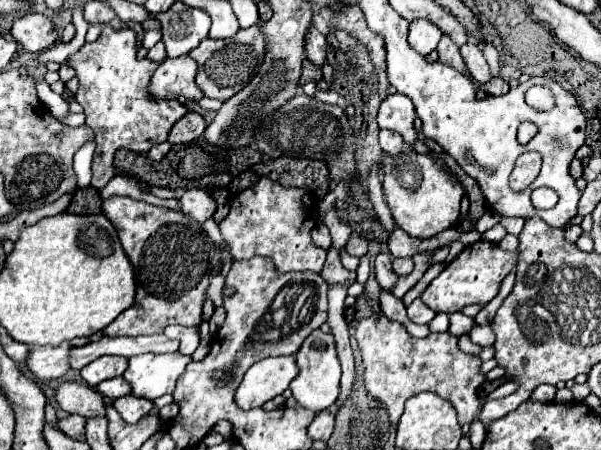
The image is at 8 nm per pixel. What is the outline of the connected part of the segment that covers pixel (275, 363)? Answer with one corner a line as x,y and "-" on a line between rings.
274,356
252,364
236,390
236,404
242,410
258,408
280,396
296,378
298,366
294,356

